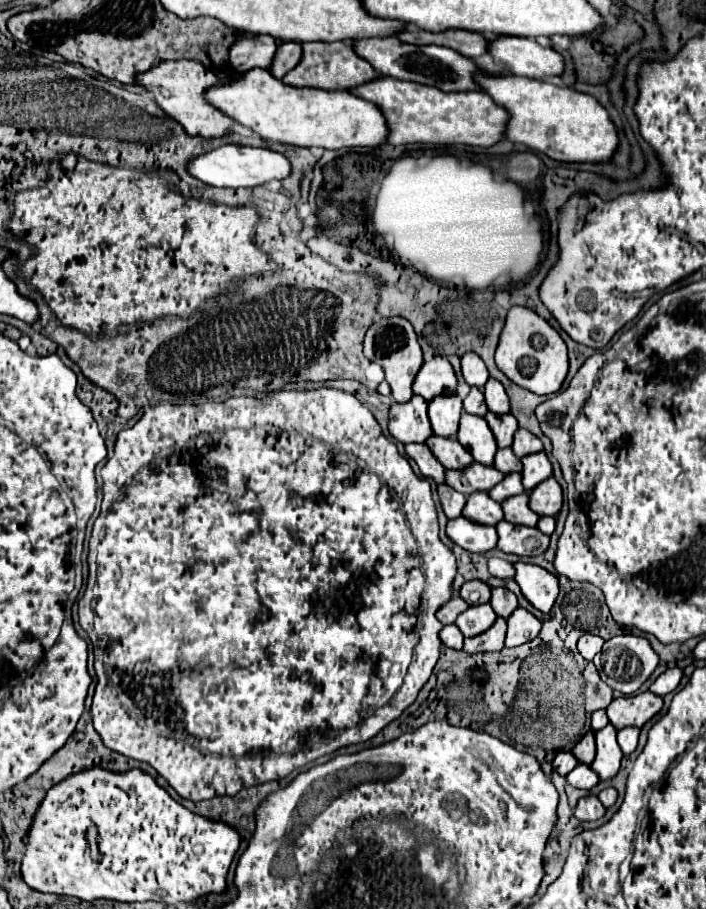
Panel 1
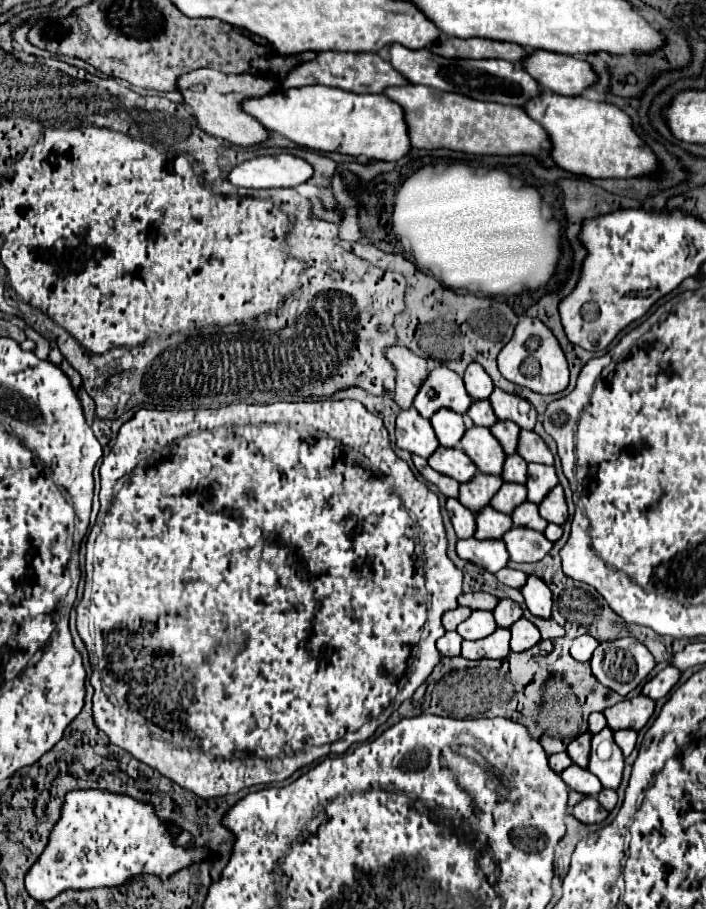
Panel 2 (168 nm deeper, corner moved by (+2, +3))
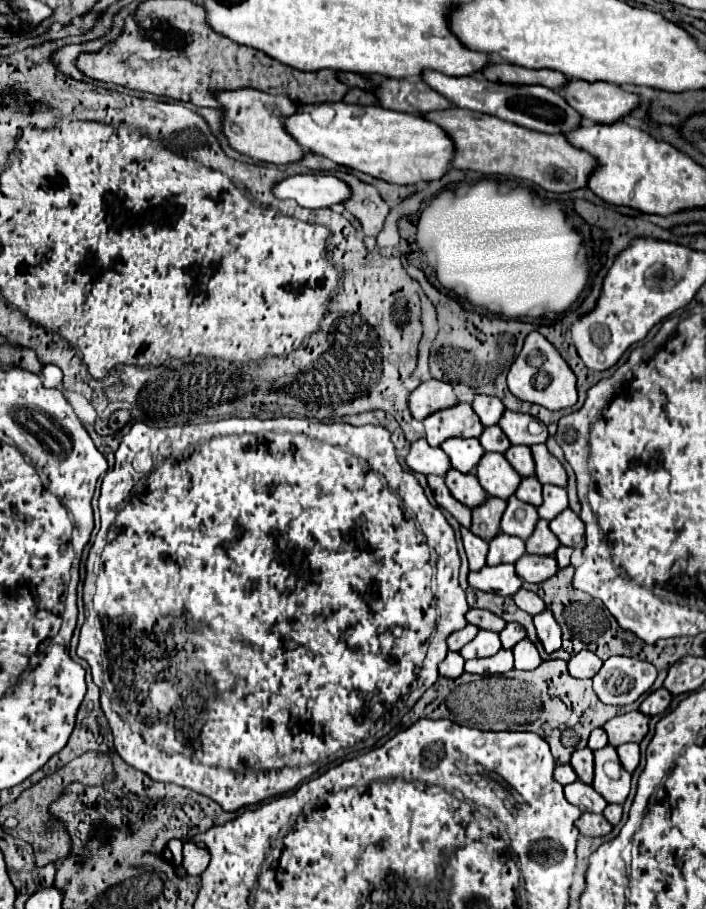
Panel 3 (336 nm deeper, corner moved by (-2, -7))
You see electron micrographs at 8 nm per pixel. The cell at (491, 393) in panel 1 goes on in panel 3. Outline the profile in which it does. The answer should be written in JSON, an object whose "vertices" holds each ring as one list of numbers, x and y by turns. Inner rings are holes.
{"vertices":[[506,410,506,416,500,420,500,428,508,436,508,440,516,446,534,446,534,444,546,444,548,430,540,420,534,420,534,416,518,414]]}

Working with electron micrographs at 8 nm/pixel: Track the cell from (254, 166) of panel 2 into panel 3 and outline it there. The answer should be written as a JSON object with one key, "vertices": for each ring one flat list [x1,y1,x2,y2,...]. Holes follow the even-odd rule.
{"vertices":[[298,174,282,180,274,194,282,200,296,200,302,208,318,210,318,208,330,208,334,204,344,204,352,198,352,188,332,176,332,174]]}

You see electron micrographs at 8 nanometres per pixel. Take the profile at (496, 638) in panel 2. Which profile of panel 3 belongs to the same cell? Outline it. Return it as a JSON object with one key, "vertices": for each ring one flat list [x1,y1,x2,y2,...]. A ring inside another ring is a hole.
{"vertices":[[500,650,498,654,490,656,490,660,468,660,466,672,470,674,504,674,514,668,512,650]]}

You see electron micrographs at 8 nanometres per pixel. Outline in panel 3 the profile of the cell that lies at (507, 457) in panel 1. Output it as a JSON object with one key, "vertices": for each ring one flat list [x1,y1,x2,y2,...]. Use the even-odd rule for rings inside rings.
{"vertices":[[530,478,530,480,522,480,516,496,522,500,522,502,528,502,532,506,540,506,542,504,542,484,538,484,536,478]]}

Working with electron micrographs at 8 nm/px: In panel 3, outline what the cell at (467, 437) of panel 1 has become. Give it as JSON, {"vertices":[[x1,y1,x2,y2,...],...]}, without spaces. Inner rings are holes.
{"vertices":[[486,452,482,456,482,464,478,464,476,468,476,478,480,486,488,492,488,496,502,500,508,500,522,480,518,472,510,468,504,454,492,454,492,452]]}

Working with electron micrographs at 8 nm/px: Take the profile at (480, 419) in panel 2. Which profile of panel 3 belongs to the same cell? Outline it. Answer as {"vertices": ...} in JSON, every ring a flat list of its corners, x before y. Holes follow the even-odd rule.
{"vertices":[[498,426,486,428,478,440,480,440,480,444,484,446,486,452,500,452,500,454,504,454,510,448,510,440,506,440,506,434]]}

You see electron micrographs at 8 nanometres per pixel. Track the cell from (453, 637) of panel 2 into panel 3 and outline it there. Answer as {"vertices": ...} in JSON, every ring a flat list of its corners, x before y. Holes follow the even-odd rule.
{"vertices":[[448,652,448,656,438,664,438,670,440,670,440,676,456,680,464,674,464,660,458,652]]}

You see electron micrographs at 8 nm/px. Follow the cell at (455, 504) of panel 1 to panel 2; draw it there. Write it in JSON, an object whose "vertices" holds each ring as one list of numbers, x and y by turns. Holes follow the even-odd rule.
{"vertices":[[448,498,446,510,450,514,456,536,458,538,470,538,474,534,474,514,466,506,462,506,458,498]]}

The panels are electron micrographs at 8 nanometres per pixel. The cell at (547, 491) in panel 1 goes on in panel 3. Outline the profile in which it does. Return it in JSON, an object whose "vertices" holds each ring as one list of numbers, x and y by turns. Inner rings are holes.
{"vertices":[[570,508,562,512,562,516,556,516,550,522,550,528,564,546,584,548,584,522]]}

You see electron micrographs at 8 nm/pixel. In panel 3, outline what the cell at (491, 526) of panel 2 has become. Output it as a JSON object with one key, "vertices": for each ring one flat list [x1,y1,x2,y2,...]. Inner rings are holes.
{"vertices":[[500,534,494,540,490,540,490,552,488,552,488,566,498,566,498,564,514,564,522,554,526,552,526,546,518,536,506,536]]}

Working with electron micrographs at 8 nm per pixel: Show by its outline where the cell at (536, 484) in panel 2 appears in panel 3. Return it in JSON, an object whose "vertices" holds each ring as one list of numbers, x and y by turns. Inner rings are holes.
{"vertices":[[552,484,544,486,544,502,538,508,538,516,544,520,554,520,562,510,568,508,568,494,564,488,554,488]]}

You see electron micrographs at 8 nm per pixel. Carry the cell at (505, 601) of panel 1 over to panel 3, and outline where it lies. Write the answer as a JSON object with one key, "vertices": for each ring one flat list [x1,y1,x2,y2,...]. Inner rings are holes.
{"vertices":[[506,624,506,628,500,632,502,648,514,648,520,640,526,638,526,630,520,624]]}

